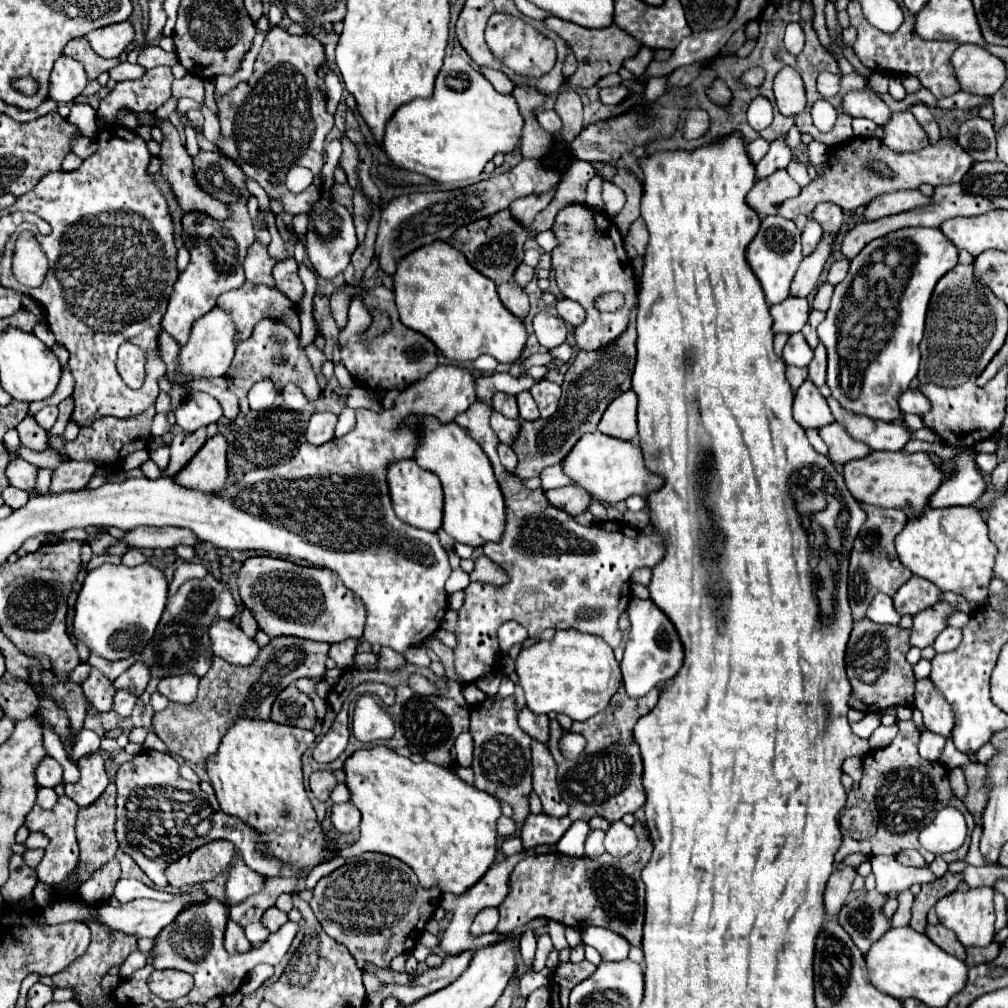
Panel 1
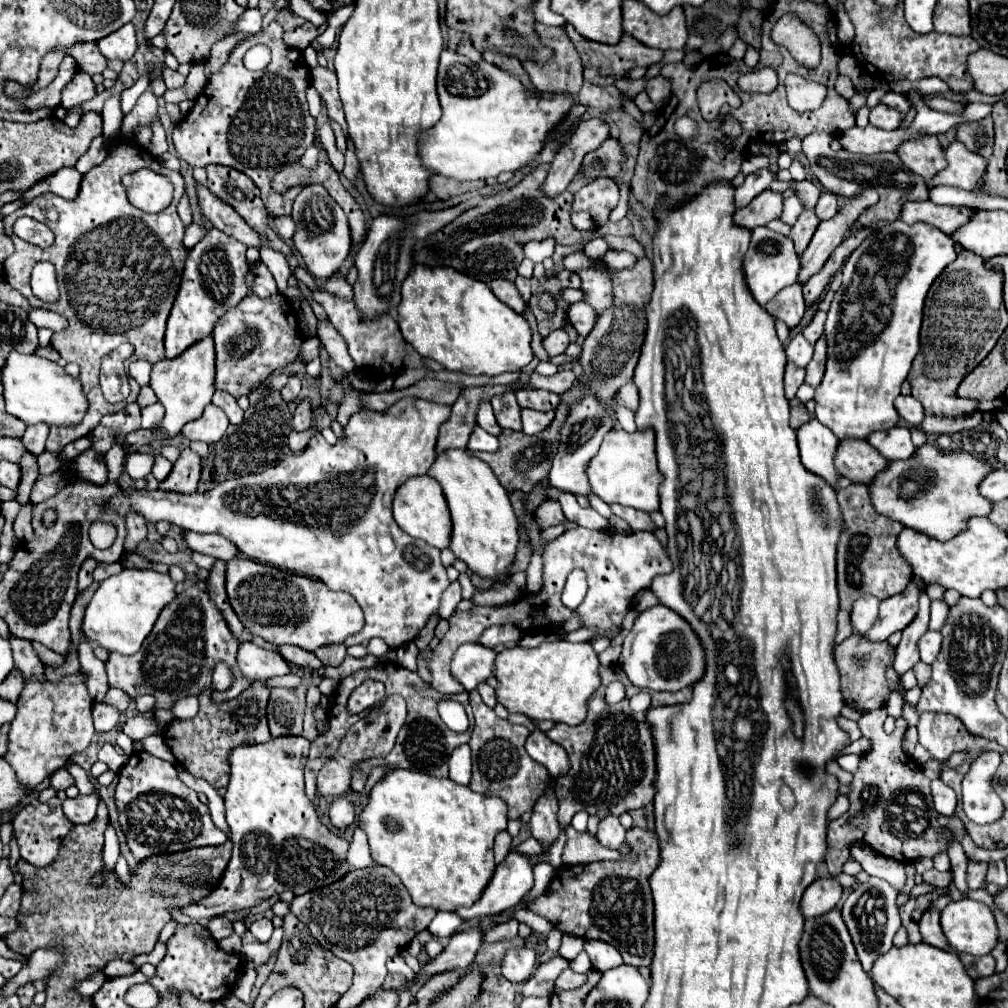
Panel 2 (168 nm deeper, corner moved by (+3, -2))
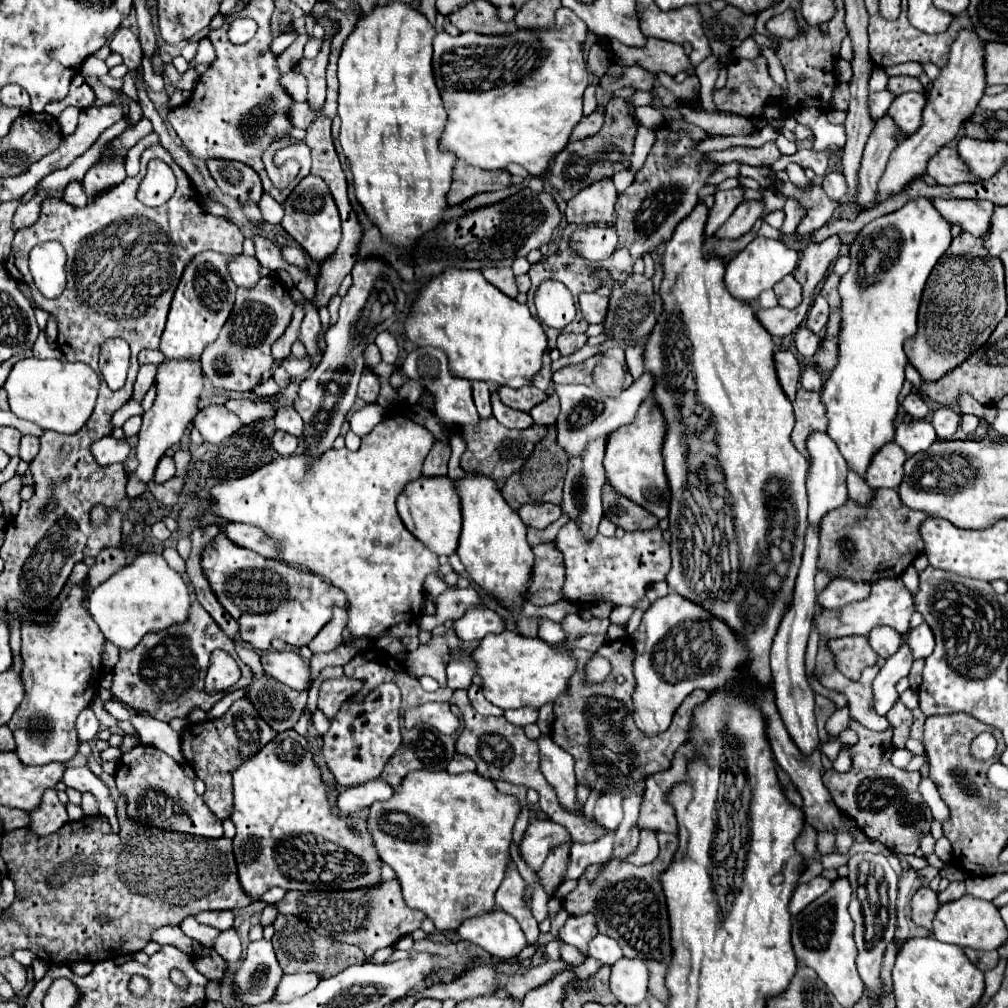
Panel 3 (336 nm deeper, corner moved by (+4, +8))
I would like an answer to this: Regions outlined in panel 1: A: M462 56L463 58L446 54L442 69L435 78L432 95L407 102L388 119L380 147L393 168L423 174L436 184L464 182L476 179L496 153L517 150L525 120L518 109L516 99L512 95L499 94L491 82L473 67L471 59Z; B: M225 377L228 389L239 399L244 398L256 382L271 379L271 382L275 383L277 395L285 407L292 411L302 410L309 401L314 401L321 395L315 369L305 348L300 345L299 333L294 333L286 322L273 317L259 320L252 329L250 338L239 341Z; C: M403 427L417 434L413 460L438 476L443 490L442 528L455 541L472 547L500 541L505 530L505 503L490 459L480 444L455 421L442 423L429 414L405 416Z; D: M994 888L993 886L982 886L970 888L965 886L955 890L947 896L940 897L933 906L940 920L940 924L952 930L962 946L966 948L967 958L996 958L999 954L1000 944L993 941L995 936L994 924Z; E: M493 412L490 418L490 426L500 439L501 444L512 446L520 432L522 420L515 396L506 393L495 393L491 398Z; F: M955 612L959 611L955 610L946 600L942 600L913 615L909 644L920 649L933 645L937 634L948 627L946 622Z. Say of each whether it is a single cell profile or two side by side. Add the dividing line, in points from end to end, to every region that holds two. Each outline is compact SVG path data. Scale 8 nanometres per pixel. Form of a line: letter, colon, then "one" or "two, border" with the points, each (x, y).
A: one
B: two, border (280, 396), (282, 389), (289, 382), (292, 382), (309, 400)
C: one
D: two, border (992, 940), (986, 945), (969, 946), (966, 948)
E: two, border (493, 411), (498, 411), (510, 418), (518, 417)
F: one

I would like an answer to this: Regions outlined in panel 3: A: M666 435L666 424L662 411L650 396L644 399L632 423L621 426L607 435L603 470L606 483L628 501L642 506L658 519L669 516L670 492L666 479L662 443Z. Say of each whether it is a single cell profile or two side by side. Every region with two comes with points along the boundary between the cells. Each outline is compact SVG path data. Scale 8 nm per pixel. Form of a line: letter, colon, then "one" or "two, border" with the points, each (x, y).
A: one

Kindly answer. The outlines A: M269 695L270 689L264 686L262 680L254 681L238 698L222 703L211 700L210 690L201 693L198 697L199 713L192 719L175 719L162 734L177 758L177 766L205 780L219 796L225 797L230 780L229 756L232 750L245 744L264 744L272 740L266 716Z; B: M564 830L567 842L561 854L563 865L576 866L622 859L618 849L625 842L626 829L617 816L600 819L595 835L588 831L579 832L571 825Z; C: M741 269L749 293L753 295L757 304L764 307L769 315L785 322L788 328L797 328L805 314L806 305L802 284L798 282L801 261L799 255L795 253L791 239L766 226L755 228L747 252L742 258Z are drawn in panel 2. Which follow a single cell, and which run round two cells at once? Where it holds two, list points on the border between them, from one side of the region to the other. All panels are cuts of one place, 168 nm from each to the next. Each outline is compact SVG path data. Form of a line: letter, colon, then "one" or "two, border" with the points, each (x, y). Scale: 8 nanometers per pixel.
A: one
B: two, border (595, 835), (595, 838), (603, 846), (617, 851)
C: two, border (797, 281), (795, 280), (780, 289), (763, 306)

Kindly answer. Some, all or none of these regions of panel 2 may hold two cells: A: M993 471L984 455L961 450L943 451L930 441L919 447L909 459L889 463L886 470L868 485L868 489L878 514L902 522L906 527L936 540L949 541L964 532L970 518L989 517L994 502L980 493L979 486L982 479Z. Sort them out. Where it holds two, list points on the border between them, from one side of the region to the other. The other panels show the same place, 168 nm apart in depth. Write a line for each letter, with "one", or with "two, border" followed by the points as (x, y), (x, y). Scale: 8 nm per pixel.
A: one

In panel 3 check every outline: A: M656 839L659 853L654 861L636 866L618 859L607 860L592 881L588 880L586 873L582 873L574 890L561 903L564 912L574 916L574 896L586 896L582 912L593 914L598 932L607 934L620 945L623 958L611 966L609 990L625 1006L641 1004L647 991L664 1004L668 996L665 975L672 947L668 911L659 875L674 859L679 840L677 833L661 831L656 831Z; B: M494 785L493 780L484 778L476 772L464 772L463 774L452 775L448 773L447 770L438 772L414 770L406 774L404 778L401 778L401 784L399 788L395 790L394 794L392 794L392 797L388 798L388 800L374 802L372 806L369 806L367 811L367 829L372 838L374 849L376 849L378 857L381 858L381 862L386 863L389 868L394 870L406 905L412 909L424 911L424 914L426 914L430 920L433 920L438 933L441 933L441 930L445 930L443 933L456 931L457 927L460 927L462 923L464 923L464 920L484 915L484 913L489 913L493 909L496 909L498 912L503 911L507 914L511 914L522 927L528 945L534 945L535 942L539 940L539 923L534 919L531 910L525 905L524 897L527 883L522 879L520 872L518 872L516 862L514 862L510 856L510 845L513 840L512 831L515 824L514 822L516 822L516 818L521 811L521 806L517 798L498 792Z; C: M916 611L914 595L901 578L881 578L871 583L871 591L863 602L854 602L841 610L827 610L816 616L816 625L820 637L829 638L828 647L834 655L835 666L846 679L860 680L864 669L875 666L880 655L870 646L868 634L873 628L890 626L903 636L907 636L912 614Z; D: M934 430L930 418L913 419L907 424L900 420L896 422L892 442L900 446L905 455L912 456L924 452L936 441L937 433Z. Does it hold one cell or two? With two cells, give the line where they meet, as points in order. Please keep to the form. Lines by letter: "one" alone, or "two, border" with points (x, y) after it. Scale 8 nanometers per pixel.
A: two, border (623, 957), (637, 957), (643, 961), (648, 972), (649, 990)
B: two, border (510, 858), (505, 865), (504, 875), (494, 892), (494, 906), (496, 908)
C: two, border (867, 636), (856, 634), (843, 635), (830, 639)
D: one

